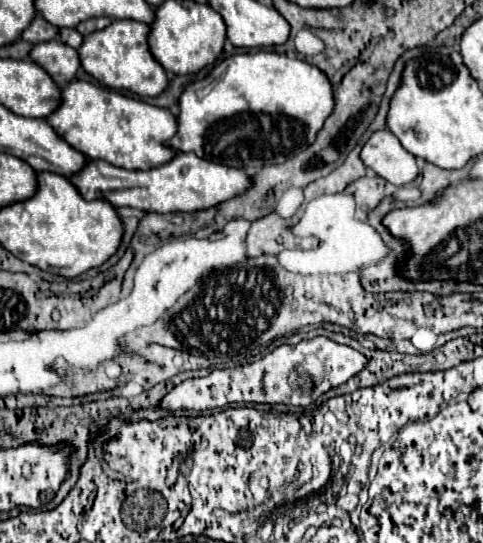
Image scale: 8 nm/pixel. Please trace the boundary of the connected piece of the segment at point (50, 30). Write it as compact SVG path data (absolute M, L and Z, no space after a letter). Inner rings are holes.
M35 16L35 20L31 22L31 26L21 34L21 40L27 40L27 42L47 42L47 40L55 40L59 38L59 28L49 24L47 20L43 20L43 16Z

